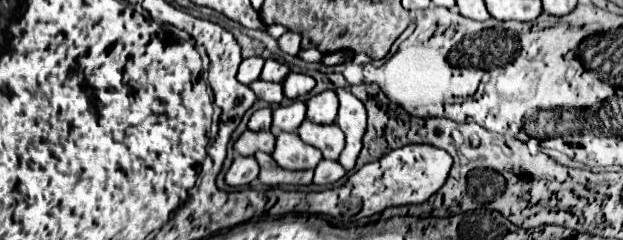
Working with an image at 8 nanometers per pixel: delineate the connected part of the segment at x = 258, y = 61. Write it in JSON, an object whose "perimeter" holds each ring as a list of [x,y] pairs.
{"perimeter":[[[246,58],[246,60],[242,60],[240,70],[238,70],[238,80],[242,84],[252,84],[254,80],[260,78],[262,66],[264,66],[264,58]]]}

